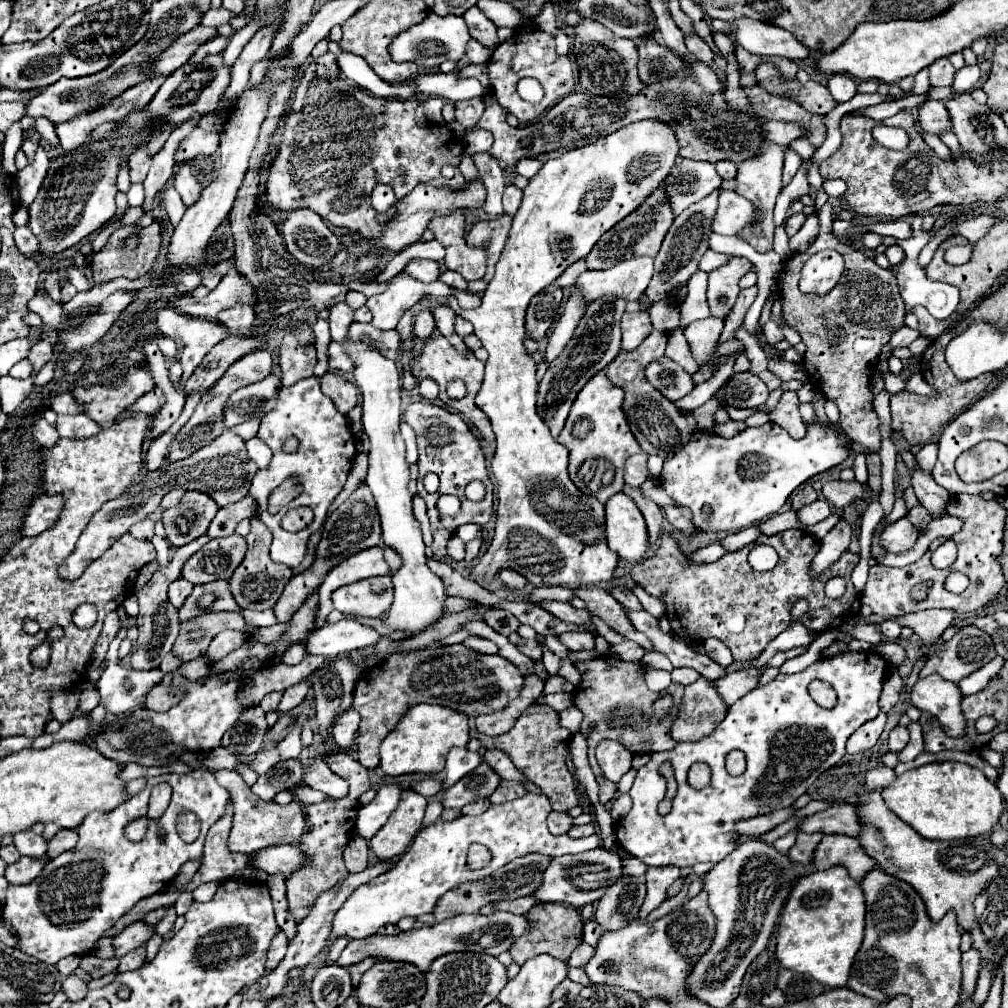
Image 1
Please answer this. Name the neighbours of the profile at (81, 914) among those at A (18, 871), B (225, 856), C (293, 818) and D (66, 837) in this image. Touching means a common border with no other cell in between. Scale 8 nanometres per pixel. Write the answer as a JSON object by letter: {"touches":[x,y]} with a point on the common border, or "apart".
{"A":{"touches":[33,879]},"B":{"touches":[208,830]},"C":{"touches":[222,786]},"D":{"touches":[64,851]}}

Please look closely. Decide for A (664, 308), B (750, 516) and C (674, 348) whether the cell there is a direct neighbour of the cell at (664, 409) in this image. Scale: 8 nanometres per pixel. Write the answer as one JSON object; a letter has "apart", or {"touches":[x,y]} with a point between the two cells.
{"A":{"touches":[660,330]},"B":{"touches":[683,447]},"C":{"touches":[665,345]}}

